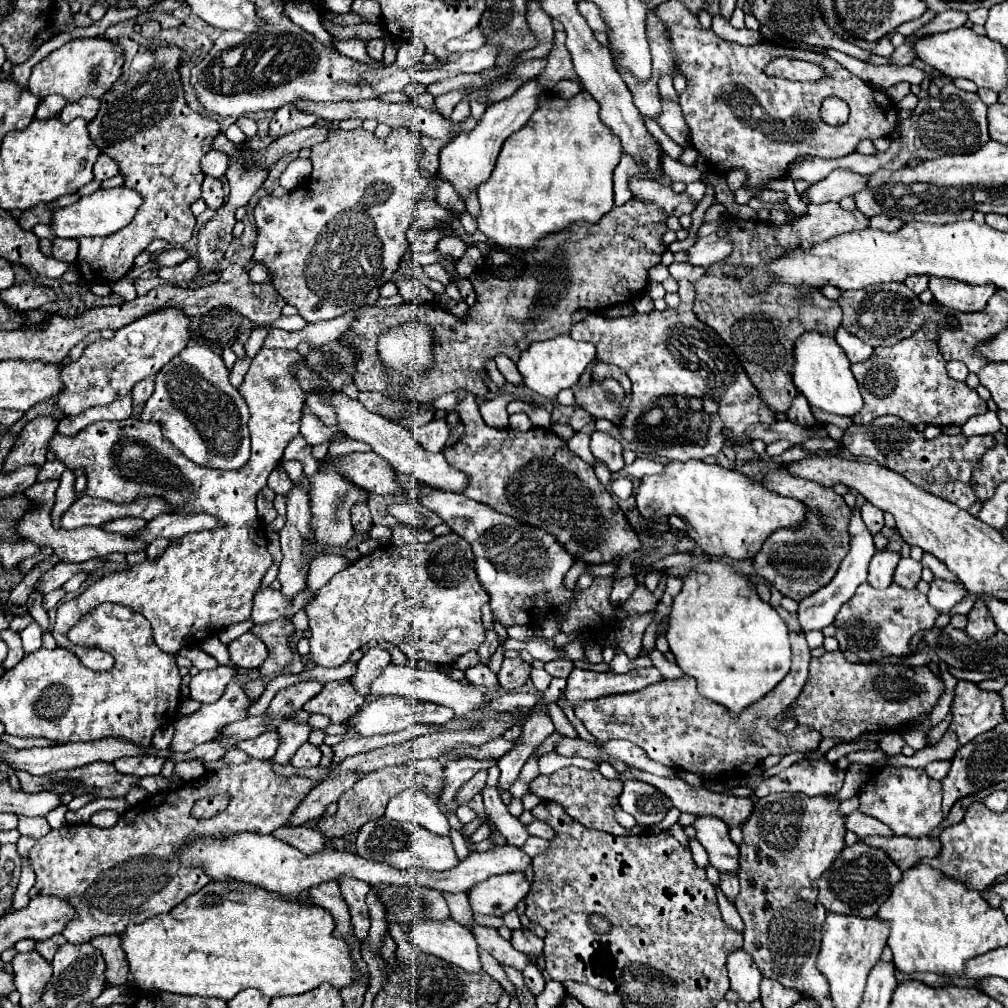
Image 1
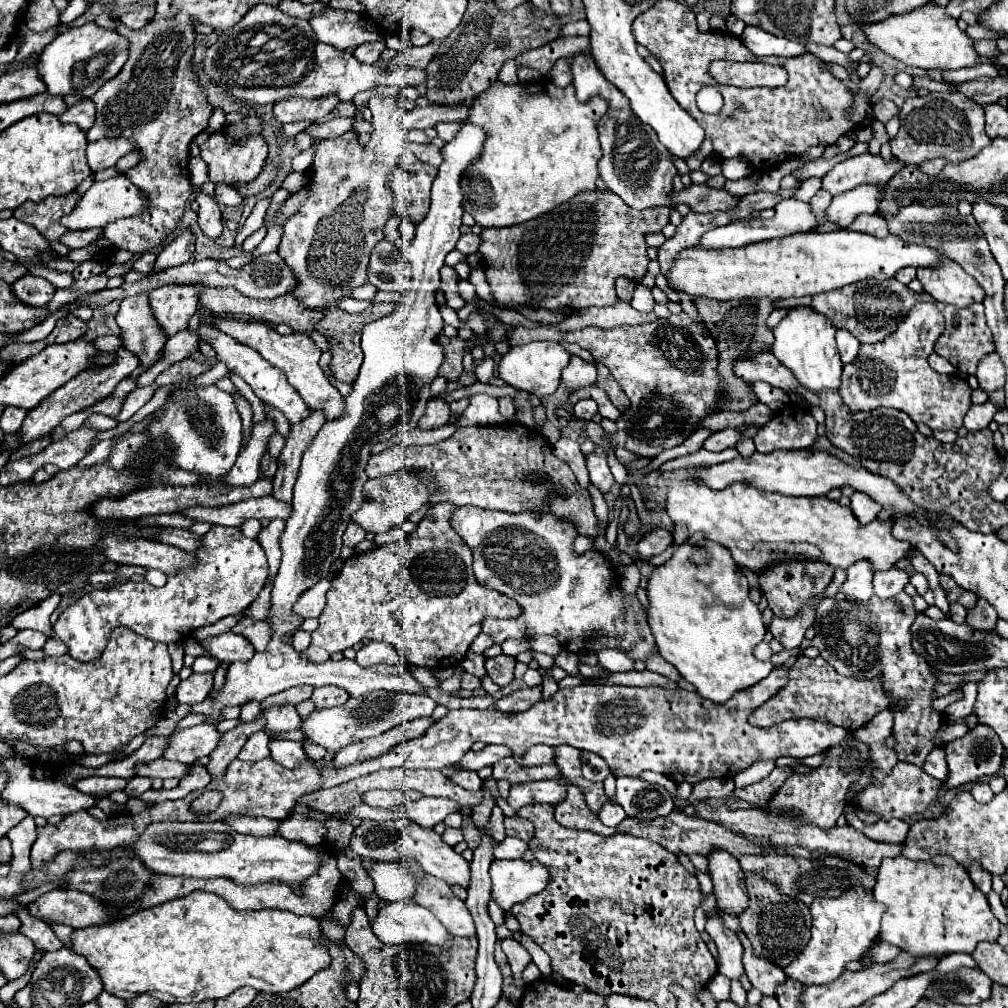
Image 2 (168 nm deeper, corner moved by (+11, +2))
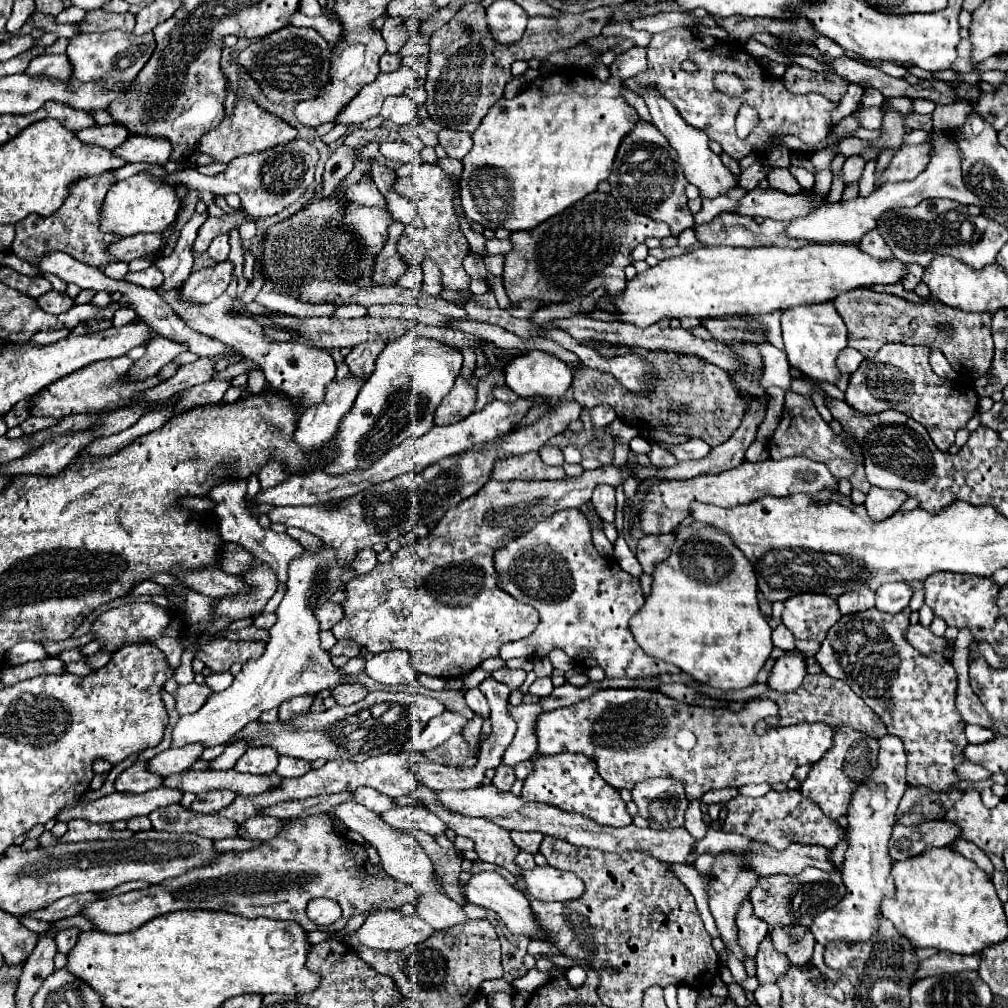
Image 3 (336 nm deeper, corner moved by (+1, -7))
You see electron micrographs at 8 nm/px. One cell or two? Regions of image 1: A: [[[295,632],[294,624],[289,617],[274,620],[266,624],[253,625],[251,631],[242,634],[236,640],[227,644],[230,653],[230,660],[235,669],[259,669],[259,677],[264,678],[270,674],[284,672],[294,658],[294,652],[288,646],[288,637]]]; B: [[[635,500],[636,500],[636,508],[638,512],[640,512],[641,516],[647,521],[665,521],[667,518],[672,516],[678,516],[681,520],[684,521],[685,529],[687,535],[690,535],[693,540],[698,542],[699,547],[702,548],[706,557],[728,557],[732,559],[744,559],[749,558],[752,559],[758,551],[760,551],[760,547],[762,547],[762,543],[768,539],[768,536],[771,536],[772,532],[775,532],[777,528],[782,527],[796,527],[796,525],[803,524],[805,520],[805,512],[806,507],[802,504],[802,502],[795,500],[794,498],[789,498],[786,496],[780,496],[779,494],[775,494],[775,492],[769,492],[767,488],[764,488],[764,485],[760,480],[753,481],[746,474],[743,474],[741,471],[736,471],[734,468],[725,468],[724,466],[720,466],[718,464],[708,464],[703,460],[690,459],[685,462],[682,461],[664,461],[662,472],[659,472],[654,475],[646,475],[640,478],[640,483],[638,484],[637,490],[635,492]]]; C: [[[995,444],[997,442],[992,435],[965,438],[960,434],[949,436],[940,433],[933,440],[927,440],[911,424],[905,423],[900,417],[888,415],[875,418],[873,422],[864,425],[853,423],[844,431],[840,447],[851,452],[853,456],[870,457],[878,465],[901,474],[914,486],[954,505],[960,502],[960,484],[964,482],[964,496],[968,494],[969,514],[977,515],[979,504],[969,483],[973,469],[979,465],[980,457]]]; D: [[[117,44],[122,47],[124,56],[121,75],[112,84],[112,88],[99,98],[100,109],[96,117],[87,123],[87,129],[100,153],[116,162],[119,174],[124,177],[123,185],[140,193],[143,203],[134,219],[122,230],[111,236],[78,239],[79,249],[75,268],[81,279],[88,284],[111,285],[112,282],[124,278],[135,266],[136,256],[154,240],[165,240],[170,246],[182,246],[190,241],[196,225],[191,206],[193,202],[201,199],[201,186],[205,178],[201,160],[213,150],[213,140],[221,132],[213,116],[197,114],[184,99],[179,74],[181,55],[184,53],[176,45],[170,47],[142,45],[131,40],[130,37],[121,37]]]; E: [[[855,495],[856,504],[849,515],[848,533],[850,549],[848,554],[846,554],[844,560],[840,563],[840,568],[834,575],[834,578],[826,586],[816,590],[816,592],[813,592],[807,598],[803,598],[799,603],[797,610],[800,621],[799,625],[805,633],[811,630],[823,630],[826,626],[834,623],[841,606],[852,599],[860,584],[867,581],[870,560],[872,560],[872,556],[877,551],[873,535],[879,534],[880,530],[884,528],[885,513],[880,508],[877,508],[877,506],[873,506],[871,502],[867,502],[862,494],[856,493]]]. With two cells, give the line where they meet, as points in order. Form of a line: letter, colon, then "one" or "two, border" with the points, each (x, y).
A: two, border (251, 632), (261, 639), (267, 652), (267, 656), (259, 669)
B: one
C: one
D: one
E: two, border (866, 500), (860, 508), (860, 514), (863, 524), (872, 535)

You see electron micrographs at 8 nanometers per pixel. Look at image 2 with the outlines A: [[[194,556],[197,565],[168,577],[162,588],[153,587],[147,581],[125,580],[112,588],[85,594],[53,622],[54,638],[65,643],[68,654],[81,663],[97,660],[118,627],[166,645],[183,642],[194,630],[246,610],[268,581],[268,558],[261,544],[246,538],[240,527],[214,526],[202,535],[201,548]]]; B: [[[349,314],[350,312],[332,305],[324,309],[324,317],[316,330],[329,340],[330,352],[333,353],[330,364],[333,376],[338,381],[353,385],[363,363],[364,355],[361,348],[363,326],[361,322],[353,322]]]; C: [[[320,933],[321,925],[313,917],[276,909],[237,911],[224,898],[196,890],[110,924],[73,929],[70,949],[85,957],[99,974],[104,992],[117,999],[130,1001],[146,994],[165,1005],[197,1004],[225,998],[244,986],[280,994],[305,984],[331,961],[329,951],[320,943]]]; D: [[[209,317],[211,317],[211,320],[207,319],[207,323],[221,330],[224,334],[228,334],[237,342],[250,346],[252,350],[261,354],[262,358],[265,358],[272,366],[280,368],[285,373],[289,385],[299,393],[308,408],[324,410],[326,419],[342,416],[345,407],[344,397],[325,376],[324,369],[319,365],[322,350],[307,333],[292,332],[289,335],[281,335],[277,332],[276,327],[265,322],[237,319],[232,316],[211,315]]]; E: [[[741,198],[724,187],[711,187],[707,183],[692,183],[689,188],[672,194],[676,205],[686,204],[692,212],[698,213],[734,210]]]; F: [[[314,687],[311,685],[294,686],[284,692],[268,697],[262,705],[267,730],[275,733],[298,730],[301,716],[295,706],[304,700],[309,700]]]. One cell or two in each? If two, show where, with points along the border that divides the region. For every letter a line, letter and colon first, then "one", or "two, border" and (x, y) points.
A: one
B: one
C: one
D: one
E: one
F: two, border (294, 707), (290, 703), (286, 703), (271, 705), (263, 710)

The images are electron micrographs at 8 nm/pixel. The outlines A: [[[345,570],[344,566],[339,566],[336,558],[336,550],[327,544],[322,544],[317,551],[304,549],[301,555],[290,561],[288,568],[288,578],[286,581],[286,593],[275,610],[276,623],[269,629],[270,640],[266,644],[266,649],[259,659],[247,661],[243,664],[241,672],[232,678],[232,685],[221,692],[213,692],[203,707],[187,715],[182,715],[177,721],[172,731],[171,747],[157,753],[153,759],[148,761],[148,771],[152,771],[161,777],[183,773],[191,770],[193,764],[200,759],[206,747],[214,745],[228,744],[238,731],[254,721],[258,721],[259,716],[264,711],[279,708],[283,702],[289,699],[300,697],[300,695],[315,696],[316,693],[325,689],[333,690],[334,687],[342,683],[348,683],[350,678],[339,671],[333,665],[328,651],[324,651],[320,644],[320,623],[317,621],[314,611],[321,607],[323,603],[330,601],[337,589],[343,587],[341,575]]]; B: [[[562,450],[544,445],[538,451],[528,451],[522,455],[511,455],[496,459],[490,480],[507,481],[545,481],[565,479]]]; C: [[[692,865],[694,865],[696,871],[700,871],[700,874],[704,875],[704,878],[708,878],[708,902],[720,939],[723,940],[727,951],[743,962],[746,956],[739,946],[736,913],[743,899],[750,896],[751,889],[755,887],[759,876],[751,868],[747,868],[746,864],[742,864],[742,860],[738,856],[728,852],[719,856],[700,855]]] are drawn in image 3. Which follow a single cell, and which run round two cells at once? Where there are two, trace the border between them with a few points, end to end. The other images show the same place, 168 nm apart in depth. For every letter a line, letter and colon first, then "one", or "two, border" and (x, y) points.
A: two, border (171, 746), (181, 746), (191, 742), (202, 743), (206, 746)
B: two, border (538, 451), (538, 455), (547, 465), (562, 466)
C: one

